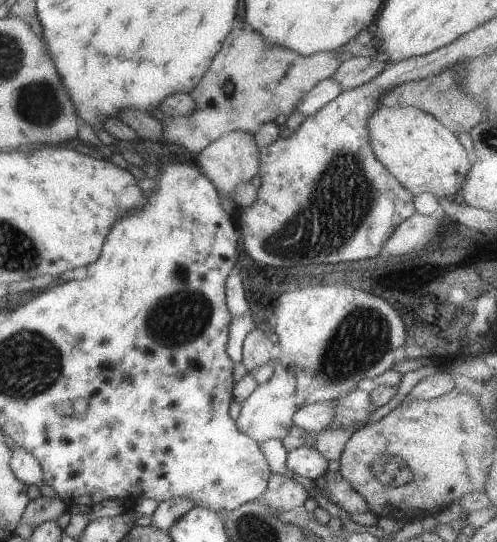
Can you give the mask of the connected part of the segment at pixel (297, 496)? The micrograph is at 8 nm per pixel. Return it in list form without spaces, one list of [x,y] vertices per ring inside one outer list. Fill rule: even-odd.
[[[272,473],[261,500],[276,511],[290,511],[309,499],[308,490],[296,478]]]

